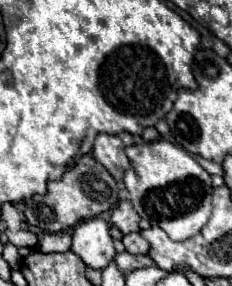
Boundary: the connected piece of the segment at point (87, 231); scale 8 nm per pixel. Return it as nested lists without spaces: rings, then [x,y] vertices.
[[[102,218],[84,220],[74,228],[72,250],[84,260],[86,266],[102,270],[116,256],[110,224]]]

